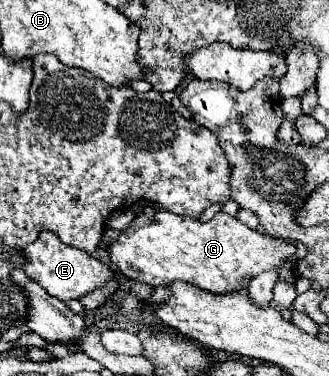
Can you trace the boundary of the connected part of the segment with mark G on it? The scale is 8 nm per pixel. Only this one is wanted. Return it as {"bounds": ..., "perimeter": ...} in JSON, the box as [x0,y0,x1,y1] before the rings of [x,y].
{"bounds":[109,206,295,294],"perimeter":[[[153,206],[143,208],[109,246],[109,260],[131,280],[149,286],[169,286],[183,280],[213,294],[237,292],[245,278],[273,268],[279,270],[285,258],[293,254],[295,246],[291,242],[259,234],[225,212],[217,212],[209,222],[199,222],[163,208],[153,210]]]}

